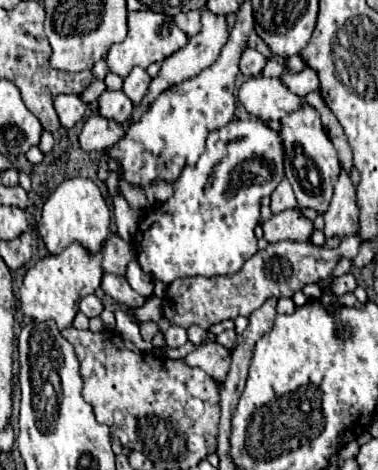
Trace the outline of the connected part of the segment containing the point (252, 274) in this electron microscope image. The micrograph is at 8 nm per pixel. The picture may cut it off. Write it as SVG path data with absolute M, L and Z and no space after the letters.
M347 236L339 248L323 248L315 246L313 242L275 242L267 248L259 250L251 256L243 268L233 276L217 276L217 278L179 278L169 284L165 300L163 300L163 314L169 318L171 324L181 328L189 328L193 324L209 330L213 324L223 320L235 320L237 316L251 316L265 300L275 298L293 298L295 292L305 288L305 284L319 284L327 280L341 256L355 258L361 246L359 236Z

